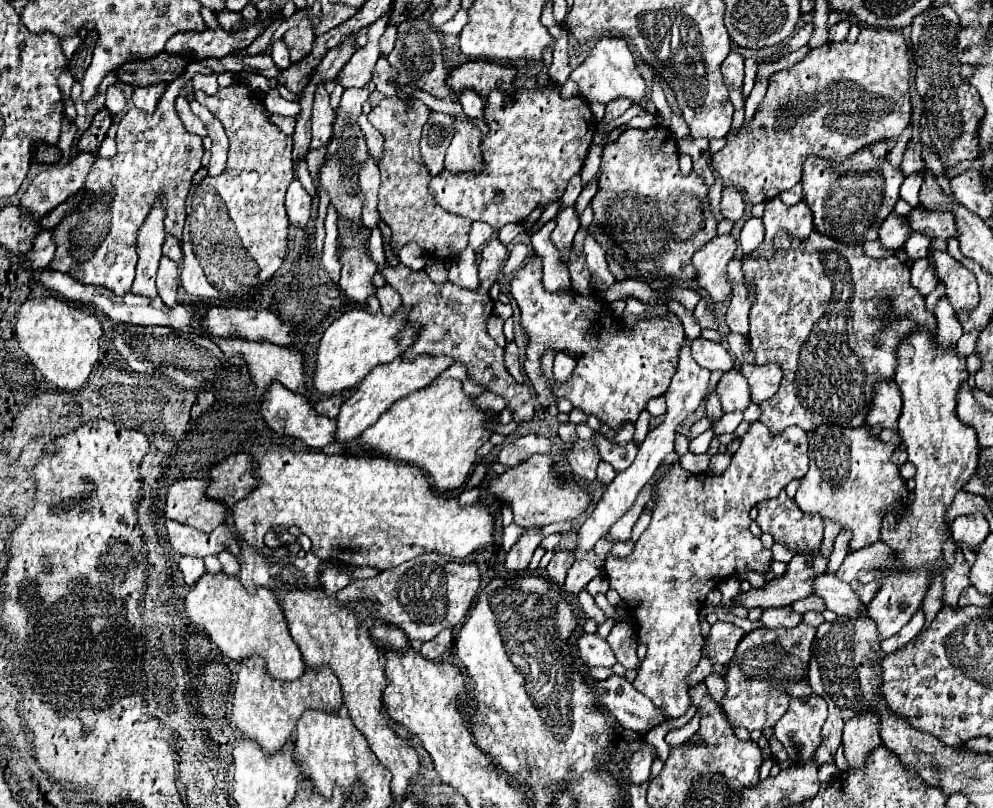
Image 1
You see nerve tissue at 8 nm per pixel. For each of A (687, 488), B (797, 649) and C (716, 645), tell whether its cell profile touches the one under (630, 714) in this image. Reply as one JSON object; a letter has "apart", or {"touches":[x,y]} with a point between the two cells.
{"A":{"touches":[649,698]},"B":"apart","C":"apart"}

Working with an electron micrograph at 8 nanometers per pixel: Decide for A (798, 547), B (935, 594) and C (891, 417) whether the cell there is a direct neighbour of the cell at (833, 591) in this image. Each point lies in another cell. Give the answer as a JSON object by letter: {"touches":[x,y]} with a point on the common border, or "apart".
{"A":"apart","B":"apart","C":"apart"}

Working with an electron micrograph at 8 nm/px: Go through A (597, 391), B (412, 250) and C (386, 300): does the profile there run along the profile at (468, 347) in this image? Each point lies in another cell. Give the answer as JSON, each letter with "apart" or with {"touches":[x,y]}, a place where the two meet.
{"A":{"touches":[532,390]},"B":{"touches":[410,267]},"C":{"touches":[397,292]}}

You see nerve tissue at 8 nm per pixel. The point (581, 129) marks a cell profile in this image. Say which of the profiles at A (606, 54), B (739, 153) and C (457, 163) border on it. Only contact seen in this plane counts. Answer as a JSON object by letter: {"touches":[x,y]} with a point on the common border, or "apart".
{"A":{"touches":[584,97]},"B":"apart","C":{"touches":[471,172]}}

